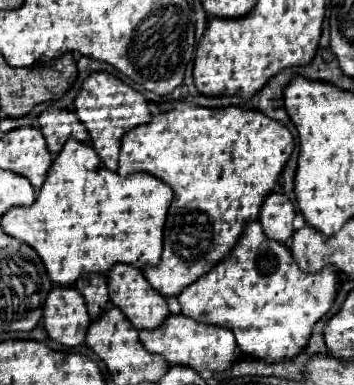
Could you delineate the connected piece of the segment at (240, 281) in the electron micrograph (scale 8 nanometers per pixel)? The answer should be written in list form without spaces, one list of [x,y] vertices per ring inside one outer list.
[[[248,223],[244,227],[244,235],[236,243],[236,247],[228,253],[228,257],[218,263],[210,273],[202,275],[196,283],[186,287],[178,301],[182,305],[182,313],[192,317],[204,325],[228,327],[236,335],[236,343],[240,351],[252,359],[262,359],[266,363],[280,363],[294,359],[306,345],[314,331],[314,325],[332,309],[336,299],[336,267],[326,265],[320,273],[308,275],[298,269],[286,245],[264,237],[260,223]]]

